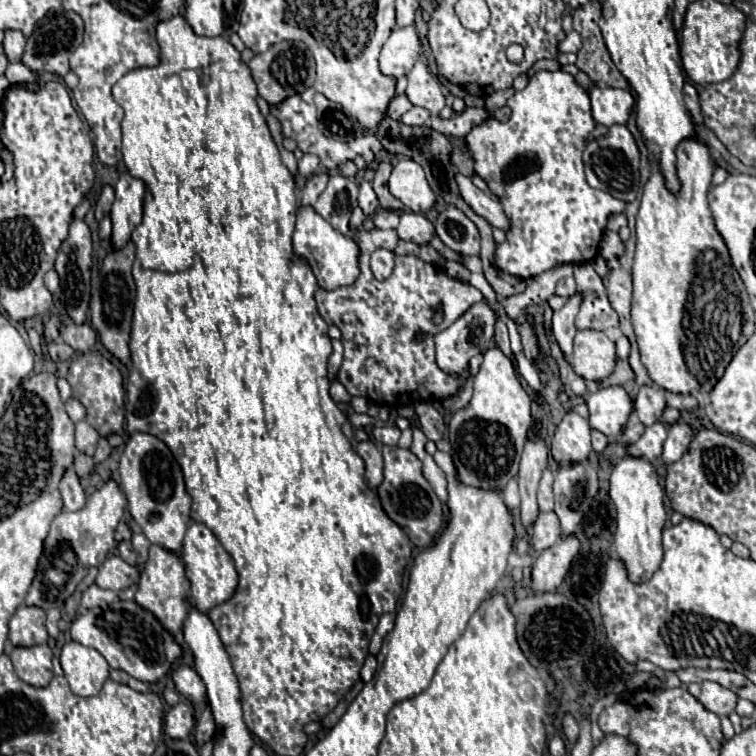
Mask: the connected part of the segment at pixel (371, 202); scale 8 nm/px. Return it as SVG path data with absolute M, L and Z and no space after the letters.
M363 181L361 183L361 191L359 191L359 207L363 209L363 213L367 217L371 217L377 211L377 205L379 205L377 203L377 195L375 195L371 183L369 181Z

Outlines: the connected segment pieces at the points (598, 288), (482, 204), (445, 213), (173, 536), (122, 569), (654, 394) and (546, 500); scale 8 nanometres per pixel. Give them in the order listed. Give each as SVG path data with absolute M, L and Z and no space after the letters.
M577 263L573 265L577 291L583 293L581 311L575 319L577 329L595 329L595 331L607 331L609 327L619 325L619 315L611 307L603 281L595 273L591 263Z
M457 173L457 185L459 185L459 191L461 191L461 197L473 207L475 213L479 213L481 217L485 217L493 227L501 229L501 231L509 231L511 229L511 221L509 217L505 215L501 203L497 199L493 199L491 195L483 193L481 189L477 189L473 185L473 181L461 173Z
M449 205L443 209L435 223L439 239L463 255L479 255L479 231L475 223L457 207Z
M133 433L123 449L119 461L119 473L121 473L121 491L129 503L129 513L135 519L135 523L143 529L145 537L155 545L179 553L185 531L191 523L189 519L191 495L185 489L181 467L173 457L173 453L169 451L169 447L155 435Z
M111 555L105 559L103 565L99 565L99 575L95 583L101 589L111 589L111 591L121 591L133 585L139 579L139 569L125 563L119 555Z
M643 385L635 397L635 411L643 425L653 425L665 409L665 391L657 385Z
M547 469L543 473L543 479L539 483L539 491L537 491L537 501L539 501L539 509L541 511L551 511L553 509L553 473Z

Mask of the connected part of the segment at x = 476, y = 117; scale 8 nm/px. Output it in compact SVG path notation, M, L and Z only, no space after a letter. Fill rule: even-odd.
M465 109L463 115L453 115L449 121L445 121L445 133L447 137L455 137L455 139L463 139L477 123L483 123L487 119L487 111L485 109Z

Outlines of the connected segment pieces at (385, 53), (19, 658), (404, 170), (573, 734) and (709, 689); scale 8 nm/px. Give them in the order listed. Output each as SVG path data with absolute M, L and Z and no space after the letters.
M395 27L391 37L385 41L379 57L381 71L385 75L401 77L411 71L421 51L421 41L415 27Z
M35 645L35 647L13 647L11 661L15 673L33 687L47 687L53 677L53 653L49 645Z
M401 159L393 167L387 185L391 195L401 199L403 205L415 213L427 213L437 203L437 197L425 179L423 167L413 159Z
M567 715L567 717L563 719L563 729L565 729L567 739L569 739L571 743L575 743L577 737L579 737L579 725L571 715Z
M703 681L703 683L701 683L699 701L701 701L709 711L713 711L715 715L723 717L723 715L729 715L729 713L735 711L737 695L733 695L733 691L721 687L719 683Z

